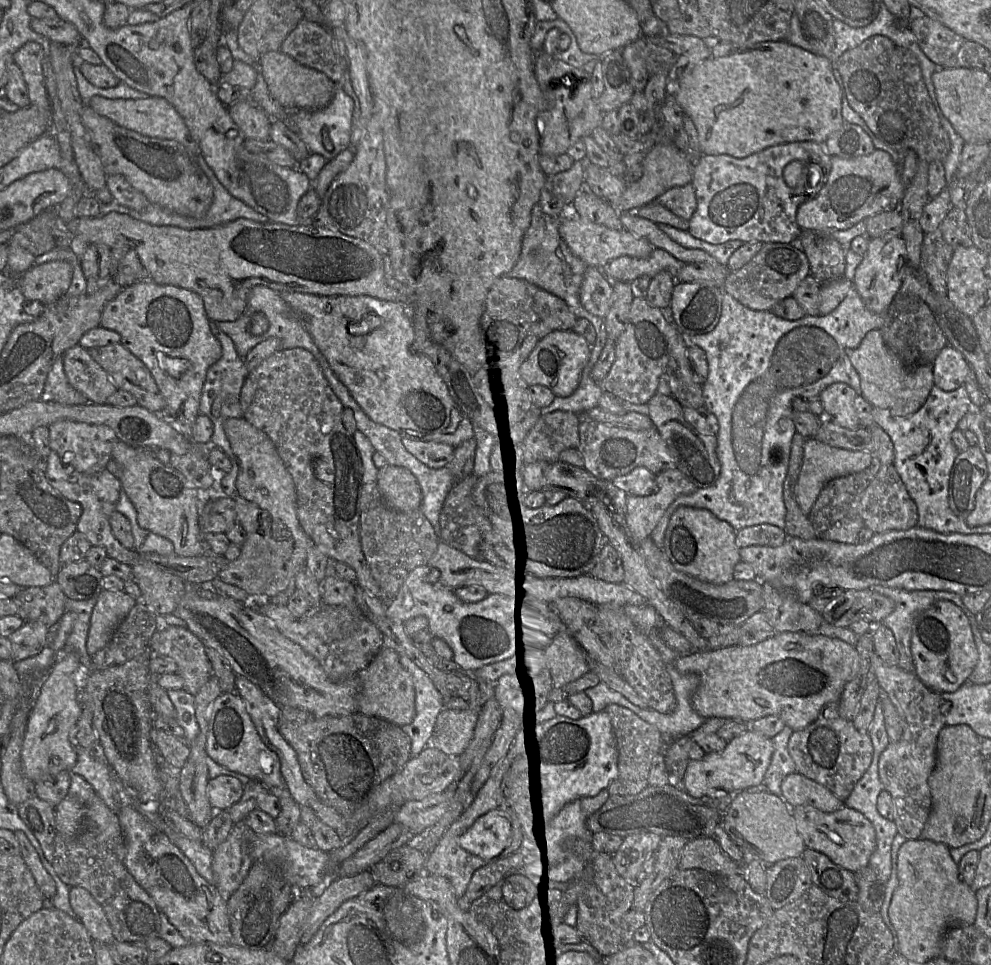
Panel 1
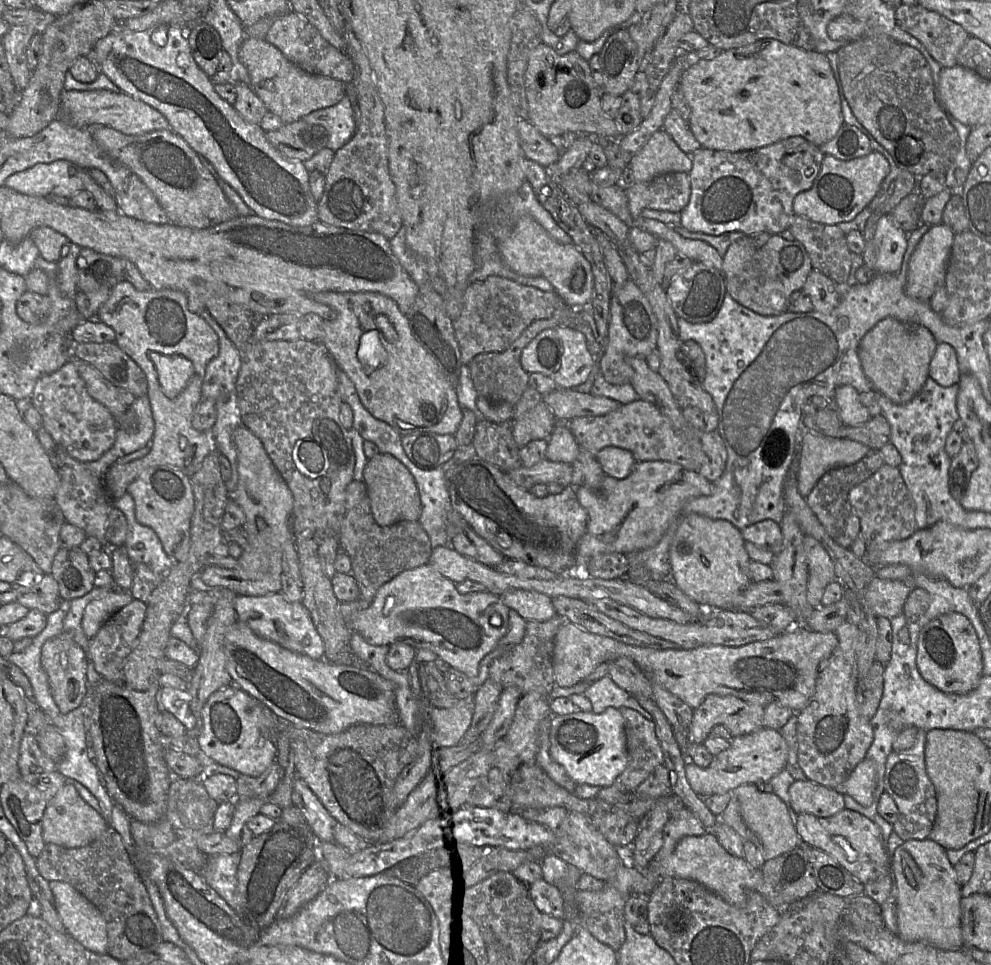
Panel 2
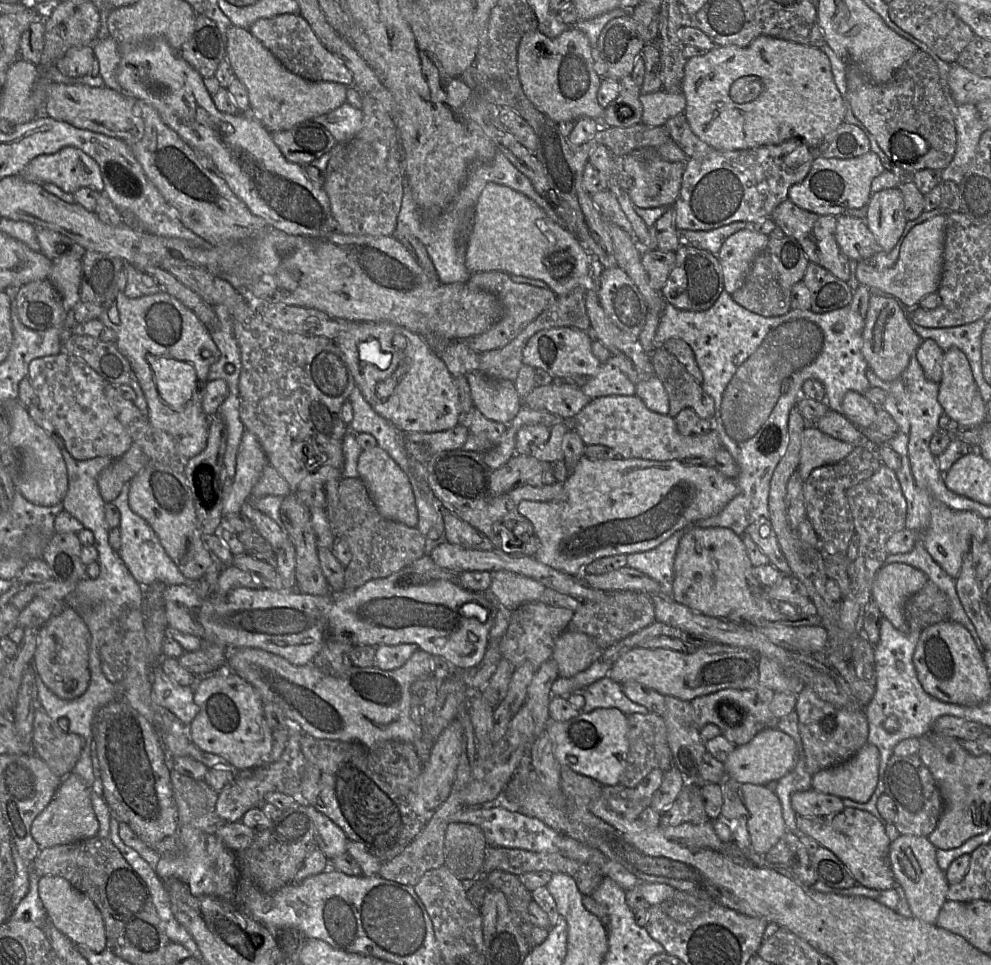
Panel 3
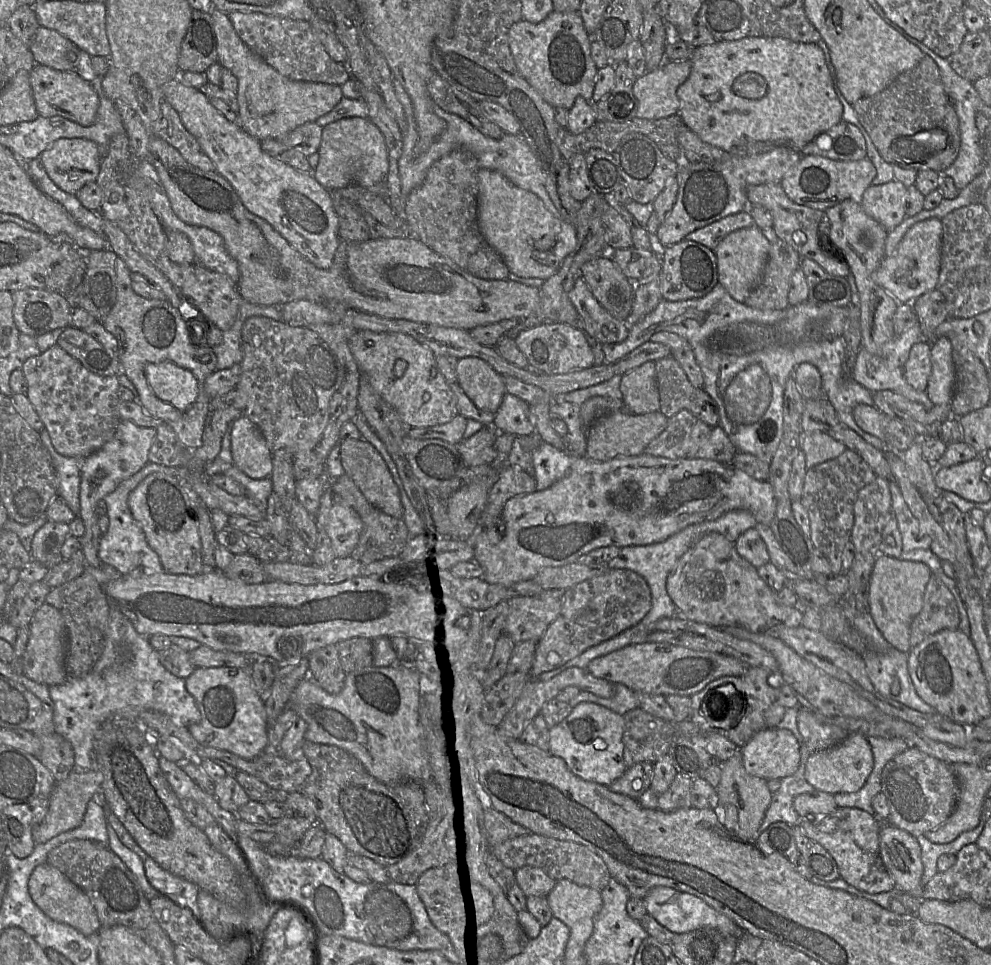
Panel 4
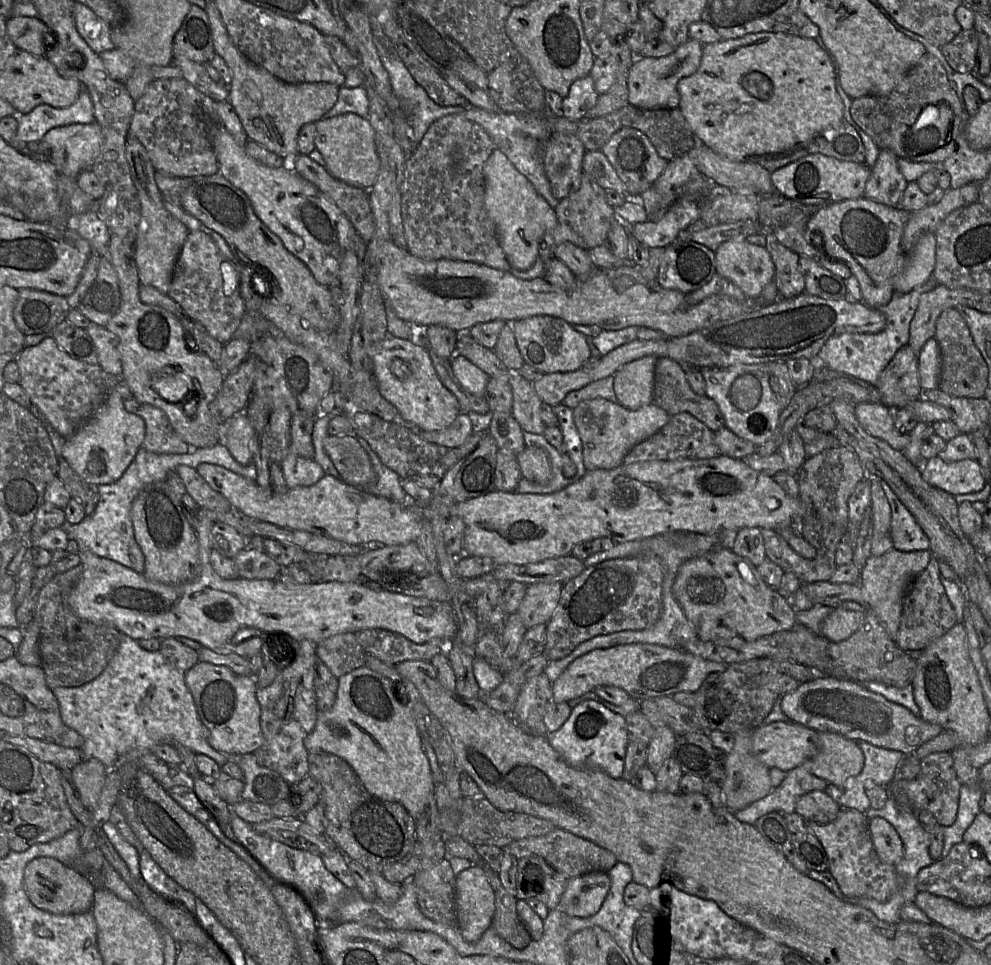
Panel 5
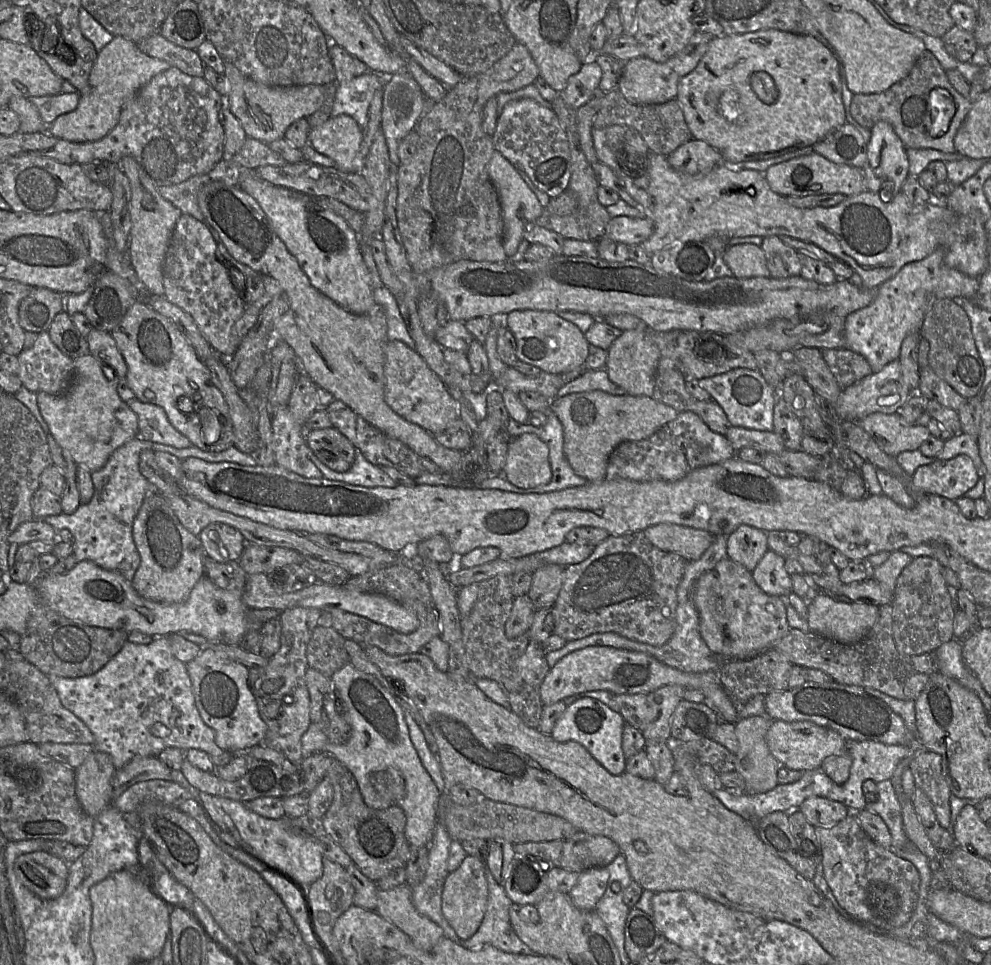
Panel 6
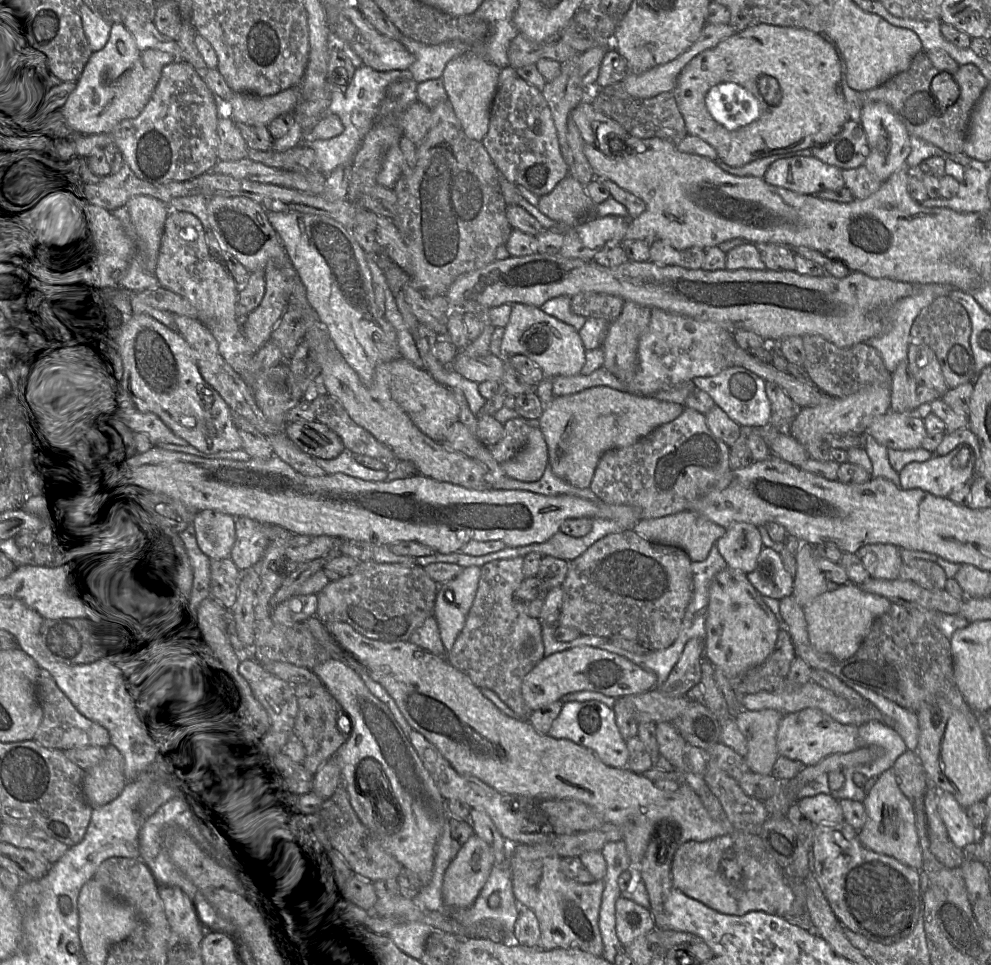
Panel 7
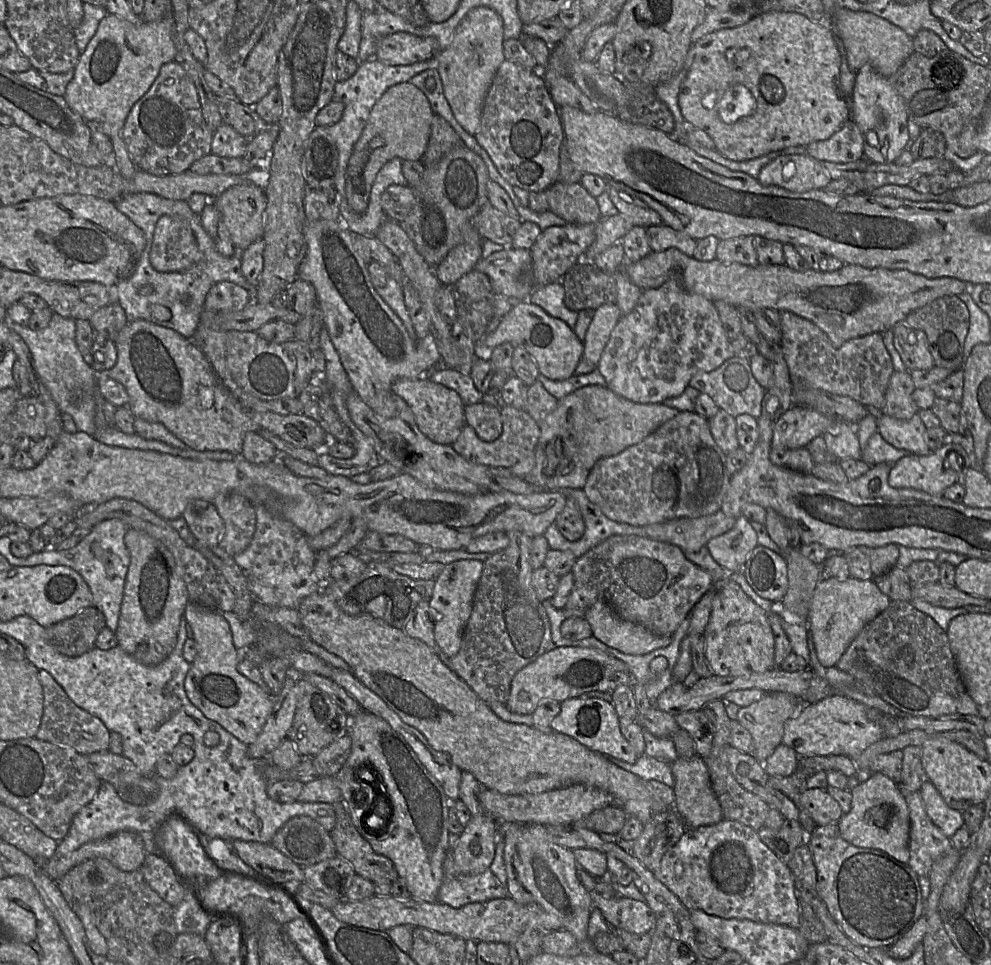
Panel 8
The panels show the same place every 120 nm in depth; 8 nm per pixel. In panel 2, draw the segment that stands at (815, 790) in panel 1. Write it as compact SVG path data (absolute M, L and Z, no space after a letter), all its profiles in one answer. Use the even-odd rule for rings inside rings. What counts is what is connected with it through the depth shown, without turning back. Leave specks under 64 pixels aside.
M808 779L792 783L788 793L795 814L804 813L827 818L845 809L842 794Z

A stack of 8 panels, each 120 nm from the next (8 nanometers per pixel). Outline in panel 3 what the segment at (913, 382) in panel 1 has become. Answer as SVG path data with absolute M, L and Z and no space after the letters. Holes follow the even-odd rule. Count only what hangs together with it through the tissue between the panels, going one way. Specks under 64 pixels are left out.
M872 291L865 317L861 353L868 367L882 380L897 379L908 366L923 339L914 331L906 309L894 298Z

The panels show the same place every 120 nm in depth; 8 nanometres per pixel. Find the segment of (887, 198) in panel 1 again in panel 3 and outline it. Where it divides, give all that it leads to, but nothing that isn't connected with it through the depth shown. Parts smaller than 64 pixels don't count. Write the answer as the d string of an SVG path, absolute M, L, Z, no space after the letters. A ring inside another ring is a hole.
M871 151L849 159L816 157L805 179L789 188L788 198L809 212L838 217L849 209L860 209L867 205L871 183L883 171L879 157Z

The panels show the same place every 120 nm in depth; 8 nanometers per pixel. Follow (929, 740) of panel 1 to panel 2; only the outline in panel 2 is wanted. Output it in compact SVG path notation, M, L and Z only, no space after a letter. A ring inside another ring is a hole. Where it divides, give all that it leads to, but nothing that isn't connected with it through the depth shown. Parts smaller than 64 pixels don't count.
M918 730L915 744L907 750L892 751L885 765L884 789L898 808L898 818L892 825L894 832L903 841L928 839L936 819L936 791L926 772L925 764L926 733Z

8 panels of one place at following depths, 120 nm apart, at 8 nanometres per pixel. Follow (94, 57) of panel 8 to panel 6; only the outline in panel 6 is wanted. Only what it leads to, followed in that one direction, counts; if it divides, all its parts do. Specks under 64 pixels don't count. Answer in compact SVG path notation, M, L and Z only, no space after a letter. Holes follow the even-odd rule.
M114 36L113 40L99 51L97 60L89 76L89 89L87 92L80 94L77 108L72 112L58 116L47 127L47 132L54 137L76 143L102 139L117 125L125 106L137 92L153 77L170 67L171 65L168 62L151 57L143 52L137 43L122 36Z

